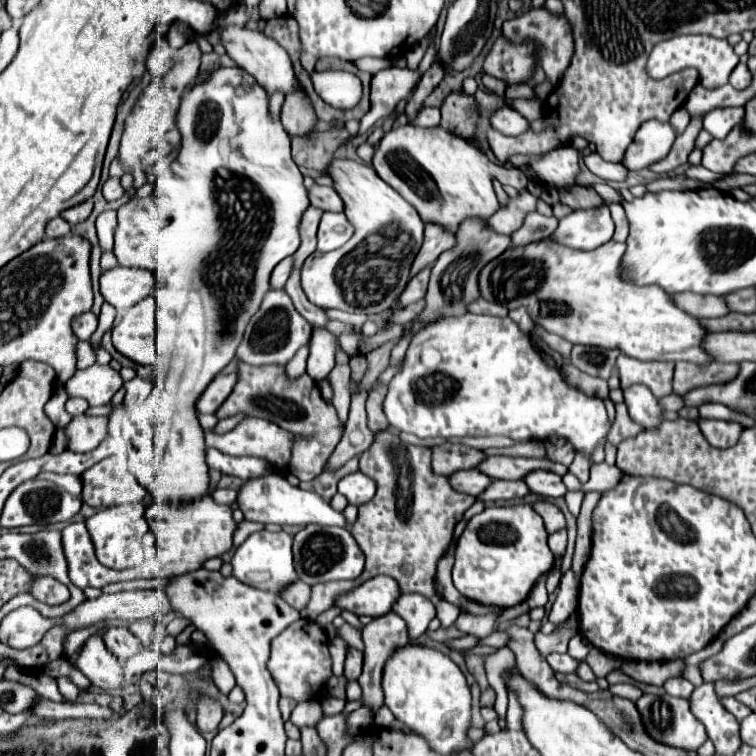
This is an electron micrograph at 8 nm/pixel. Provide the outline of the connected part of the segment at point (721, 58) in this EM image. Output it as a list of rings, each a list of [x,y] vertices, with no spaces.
[[[681,35],[681,37],[673,37],[673,39],[667,39],[667,41],[661,41],[655,45],[655,49],[651,51],[649,61],[647,61],[647,73],[653,79],[661,79],[671,73],[693,67],[699,71],[701,85],[707,89],[713,89],[715,71],[727,71],[727,75],[729,75],[731,61],[739,61],[739,57],[735,55],[733,47],[725,39],[715,39],[715,37],[707,37],[707,35]]]

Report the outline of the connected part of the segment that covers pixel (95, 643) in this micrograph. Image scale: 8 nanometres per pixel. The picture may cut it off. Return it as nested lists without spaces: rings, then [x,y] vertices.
[[[93,635],[85,641],[83,651],[77,659],[77,669],[99,689],[113,691],[121,689],[125,683],[123,665],[113,659],[113,655],[103,647],[101,635]]]

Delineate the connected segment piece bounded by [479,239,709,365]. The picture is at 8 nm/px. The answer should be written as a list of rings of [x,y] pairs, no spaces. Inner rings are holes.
[[[553,239],[529,243],[525,247],[509,247],[497,259],[489,261],[479,273],[479,291],[481,297],[493,303],[501,303],[507,309],[525,307],[535,325],[543,327],[549,333],[555,333],[571,343],[593,345],[605,349],[619,349],[621,353],[641,359],[641,361],[689,361],[689,363],[707,363],[707,355],[701,347],[701,339],[705,337],[705,329],[699,321],[685,311],[679,311],[671,297],[655,285],[637,287],[625,283],[619,271],[619,259],[623,257],[625,243],[609,241],[593,251],[579,251],[555,243]],[[543,303],[563,303],[567,305],[567,313],[563,315],[543,315]]]

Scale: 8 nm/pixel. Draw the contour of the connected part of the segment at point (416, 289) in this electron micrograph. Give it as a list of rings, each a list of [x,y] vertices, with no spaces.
[[[429,267],[423,269],[419,275],[415,275],[411,279],[411,283],[407,285],[407,289],[401,293],[401,303],[403,305],[409,305],[409,303],[417,303],[419,299],[425,297],[425,291],[427,291],[427,281],[429,281]]]

